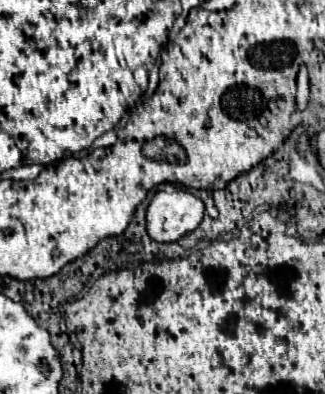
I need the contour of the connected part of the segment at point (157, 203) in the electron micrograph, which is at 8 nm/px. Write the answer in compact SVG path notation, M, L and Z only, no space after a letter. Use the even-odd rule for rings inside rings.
M186 190L158 192L146 210L146 230L154 242L166 244L190 234L204 220L204 204Z

